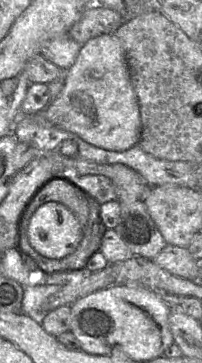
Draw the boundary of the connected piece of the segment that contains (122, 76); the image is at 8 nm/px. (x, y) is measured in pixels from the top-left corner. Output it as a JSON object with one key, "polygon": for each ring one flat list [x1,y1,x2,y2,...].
{"polygon":[[101,35,81,46,74,64,67,70,62,83,61,92,44,110,28,115,22,112,21,108,21,118,29,117,45,127,55,127,74,133,89,144,106,150,121,152,137,145,141,131,139,104,130,81,125,51,117,36]]}

